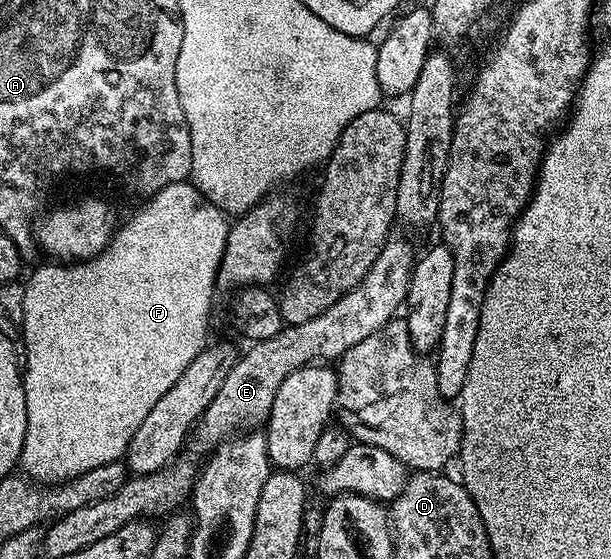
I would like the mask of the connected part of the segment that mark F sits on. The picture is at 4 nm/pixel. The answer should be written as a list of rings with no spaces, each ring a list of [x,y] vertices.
[[[191,182],[168,184],[163,186],[154,196],[148,197],[146,208],[141,208],[125,225],[116,229],[108,247],[98,256],[80,262],[45,262],[24,281],[23,322],[20,339],[25,340],[23,348],[23,379],[25,381],[25,397],[27,398],[27,434],[23,438],[23,450],[19,468],[28,479],[42,485],[59,484],[79,474],[87,474],[87,470],[95,470],[95,466],[107,466],[107,462],[115,462],[124,457],[131,438],[135,438],[135,430],[139,430],[143,418],[155,407],[155,402],[179,382],[183,370],[191,366],[191,362],[207,347],[205,335],[209,332],[209,315],[213,312],[213,292],[218,291],[217,275],[223,262],[223,250],[227,246],[230,217],[220,212],[204,194]]]

